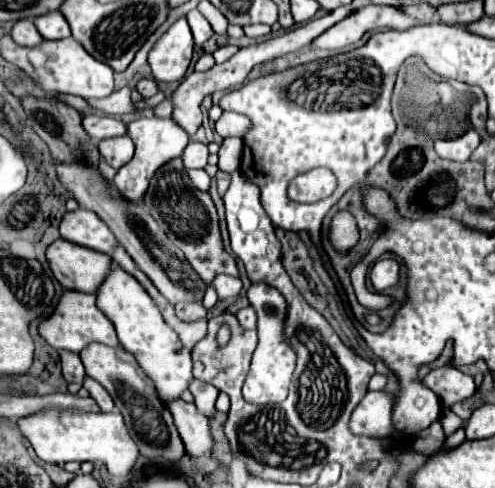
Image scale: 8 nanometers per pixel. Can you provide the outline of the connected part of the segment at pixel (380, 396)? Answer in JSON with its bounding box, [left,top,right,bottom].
[350,392,394,438]

